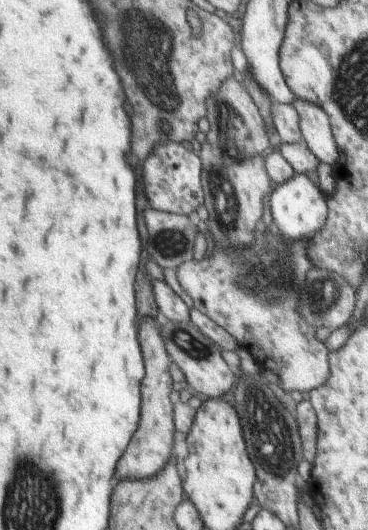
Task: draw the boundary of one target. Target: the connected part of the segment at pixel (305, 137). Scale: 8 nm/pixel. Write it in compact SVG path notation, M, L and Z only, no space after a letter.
M294 97L291 103L300 119L302 141L318 162L333 165L340 155L326 111L318 104Z

